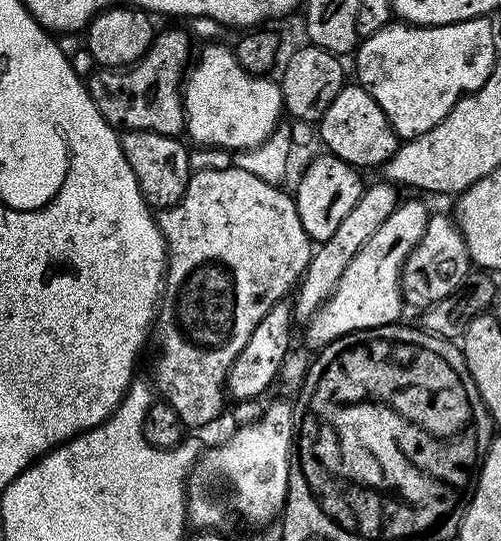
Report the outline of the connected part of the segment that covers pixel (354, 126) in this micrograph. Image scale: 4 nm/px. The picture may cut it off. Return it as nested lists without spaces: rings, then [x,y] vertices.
[[[346,84],[340,89],[338,96],[334,96],[334,101],[330,103],[330,108],[326,108],[320,117],[318,129],[324,141],[323,149],[357,168],[383,167],[384,162],[394,156],[398,145],[394,128],[390,120],[386,120],[386,112],[378,108],[374,96],[370,96],[370,92],[366,92],[359,84]]]

